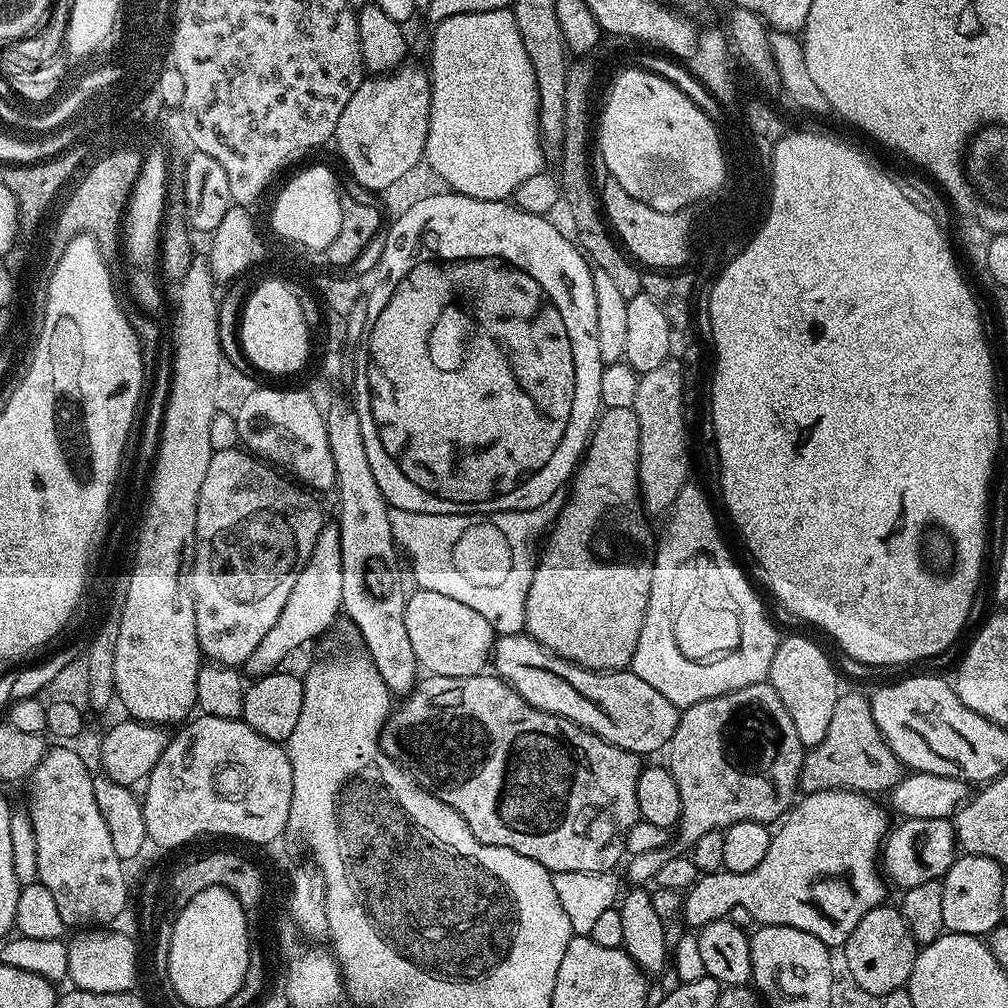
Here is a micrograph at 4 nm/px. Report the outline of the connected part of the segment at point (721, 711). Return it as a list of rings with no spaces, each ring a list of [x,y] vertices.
[[[770,683],[742,686],[742,690],[734,690],[730,694],[722,694],[718,698],[706,698],[706,702],[698,702],[694,706],[683,709],[680,712],[678,726],[674,730],[666,749],[666,755],[668,755],[666,767],[668,773],[674,778],[674,782],[678,782],[678,796],[682,798],[682,814],[678,825],[681,842],[685,846],[694,845],[698,842],[698,838],[702,838],[702,834],[719,832],[734,826],[734,822],[749,820],[769,826],[775,825],[793,807],[794,801],[797,799],[805,751],[803,742],[798,738],[798,730],[794,730],[794,721],[790,719],[790,714],[786,714],[786,706],[782,706],[782,698],[778,698],[778,690],[774,690],[774,686]]]

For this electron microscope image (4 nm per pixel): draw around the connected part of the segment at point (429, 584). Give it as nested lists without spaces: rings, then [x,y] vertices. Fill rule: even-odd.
[[[551,496],[545,504],[530,510],[517,512],[490,512],[487,514],[455,516],[454,514],[422,514],[401,508],[389,507],[390,530],[399,551],[412,563],[412,576],[417,589],[434,590],[434,594],[446,594],[455,598],[470,610],[478,610],[486,622],[496,631],[497,637],[519,636],[526,622],[526,594],[530,590],[534,552],[532,547],[541,539],[542,533],[555,521],[564,507],[565,497]]]

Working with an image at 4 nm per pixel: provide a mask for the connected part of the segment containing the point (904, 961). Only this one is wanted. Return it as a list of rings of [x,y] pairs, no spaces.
[[[885,902],[867,912],[842,946],[848,972],[854,982],[877,998],[907,985],[918,951],[916,940],[910,934],[910,926],[906,926],[899,907],[892,905],[891,908],[890,904]]]

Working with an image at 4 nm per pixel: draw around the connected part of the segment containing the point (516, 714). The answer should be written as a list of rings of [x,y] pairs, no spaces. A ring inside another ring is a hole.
[[[481,674],[466,678],[450,678],[449,676],[425,675],[417,683],[415,689],[403,697],[388,714],[388,720],[380,732],[380,748],[390,759],[395,760],[421,788],[434,798],[446,802],[470,826],[474,838],[478,842],[490,846],[506,846],[518,854],[526,854],[526,858],[534,858],[542,867],[555,874],[564,871],[578,872],[612,872],[615,864],[626,856],[624,847],[625,830],[633,828],[640,819],[638,810],[638,778],[642,767],[641,757],[630,750],[622,750],[610,742],[606,742],[595,732],[578,726],[558,714],[550,714],[530,706],[526,698],[522,698],[504,680],[495,674]]]

